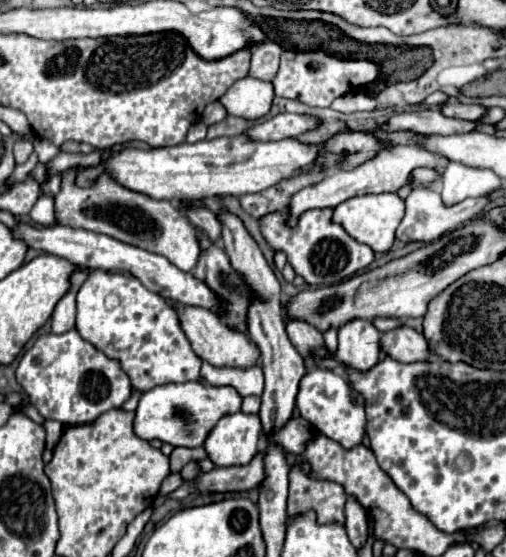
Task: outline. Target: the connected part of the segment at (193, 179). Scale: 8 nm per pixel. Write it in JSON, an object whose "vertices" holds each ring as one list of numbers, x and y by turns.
{"vertices":[[343,130,335,138,323,144,301,144,293,138,281,142,251,142,245,136,233,138,215,138,215,140,201,140,195,144,183,142,177,146,155,148,155,150,141,150,141,148,127,148,107,164,101,162,95,168,83,168,77,174,79,186,89,186,101,172,109,172,119,184,143,192,151,198,163,200,181,200,181,198,207,198,207,196,243,196,249,192,261,192,283,178,293,178,303,166,311,164,321,152,347,152,341,168,351,170,357,164,373,158,385,146,371,136,369,132,353,132]]}

